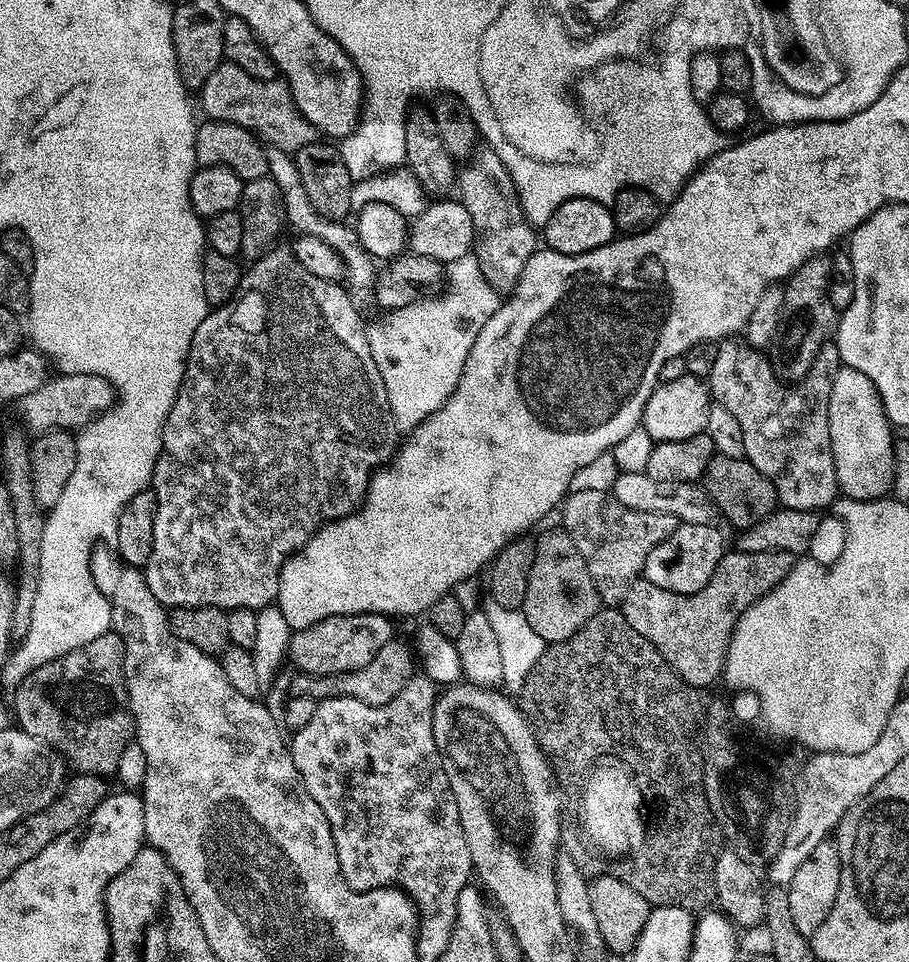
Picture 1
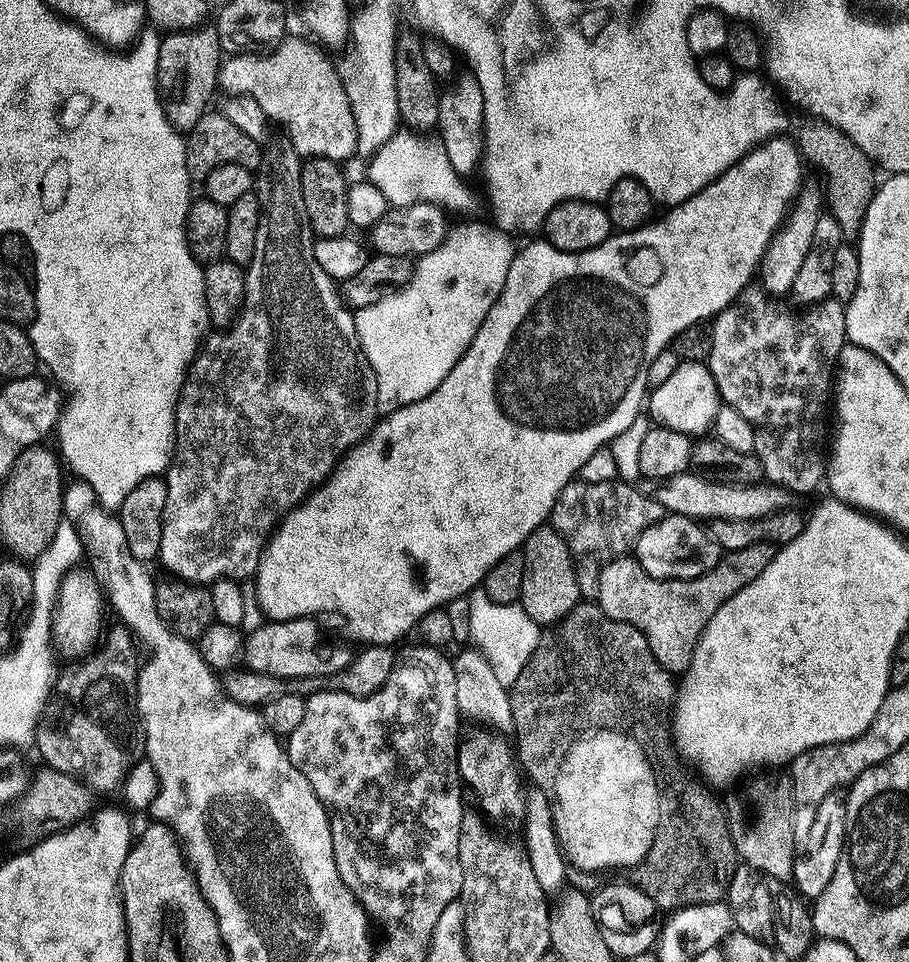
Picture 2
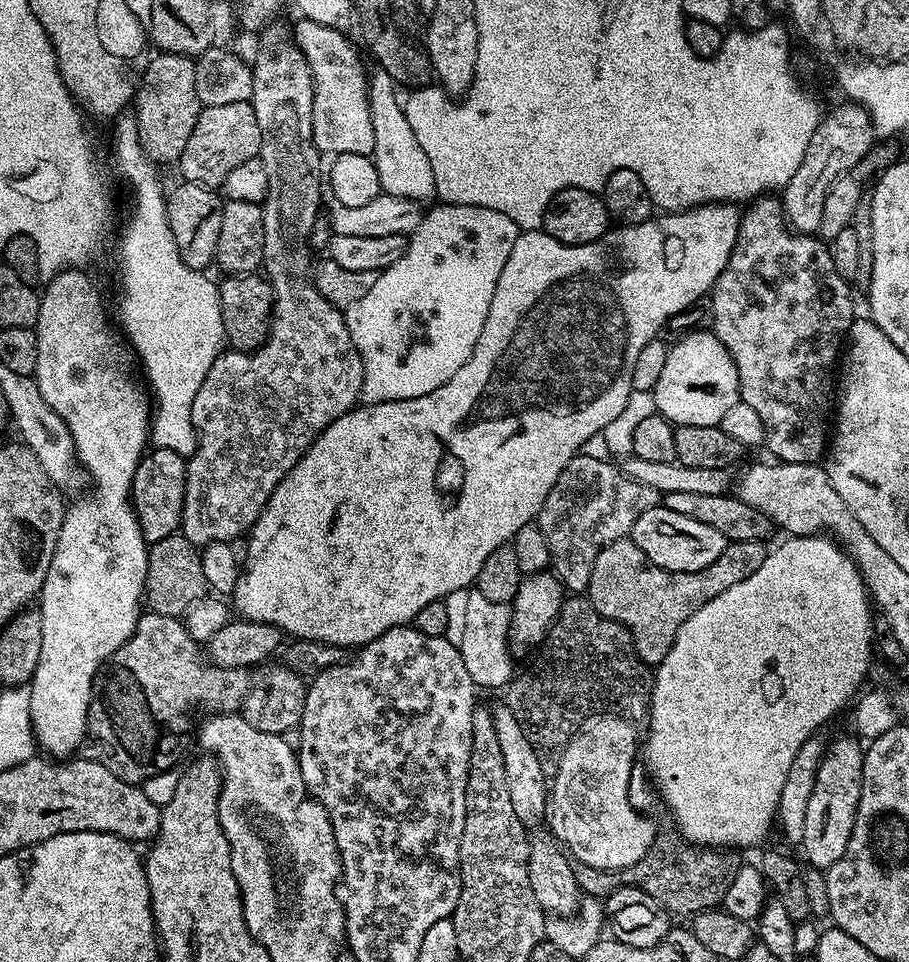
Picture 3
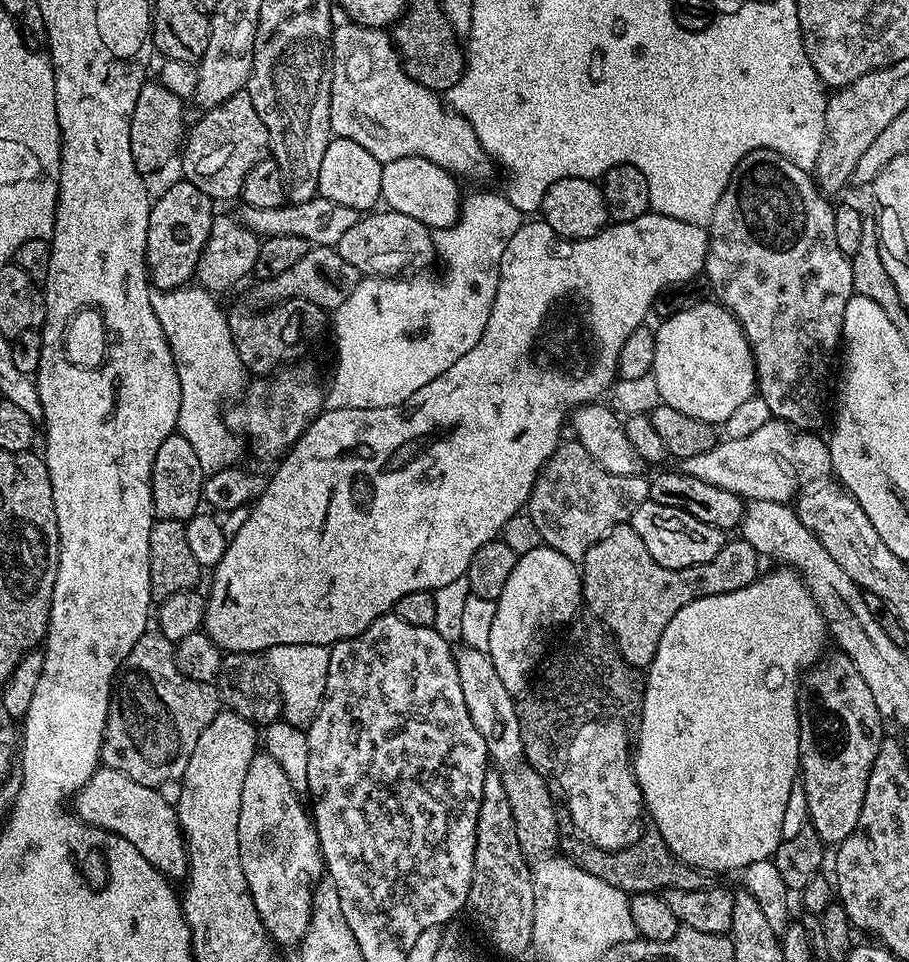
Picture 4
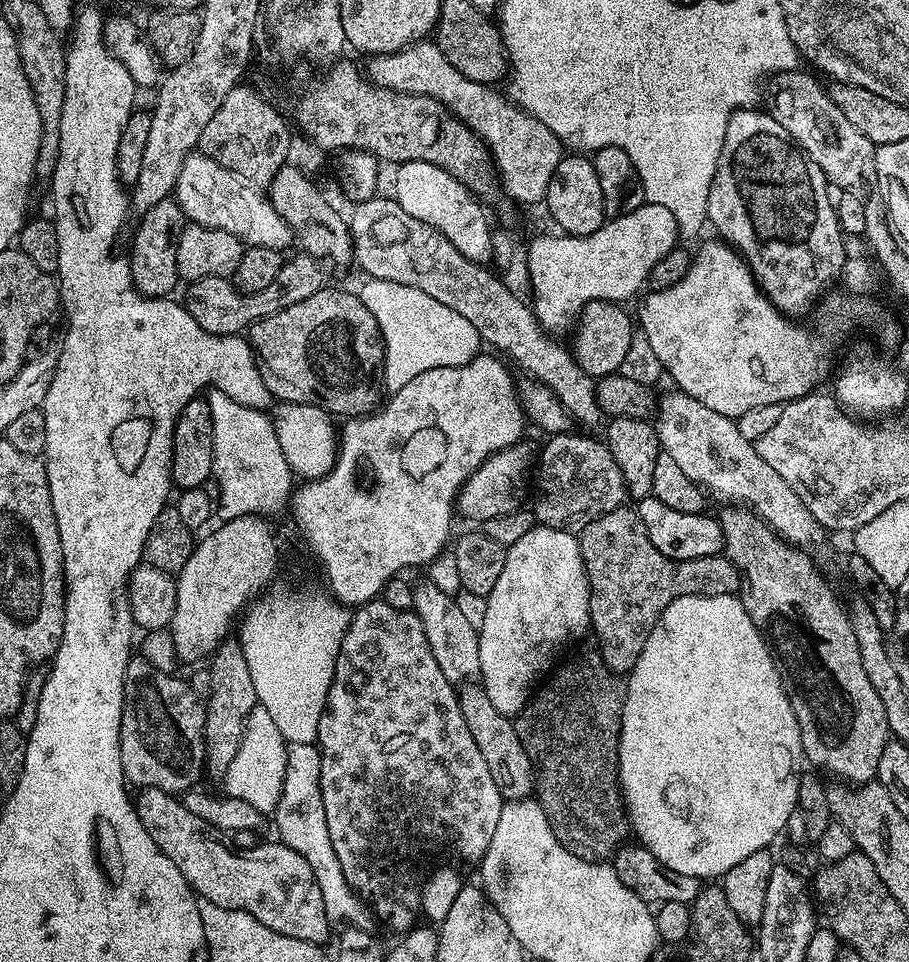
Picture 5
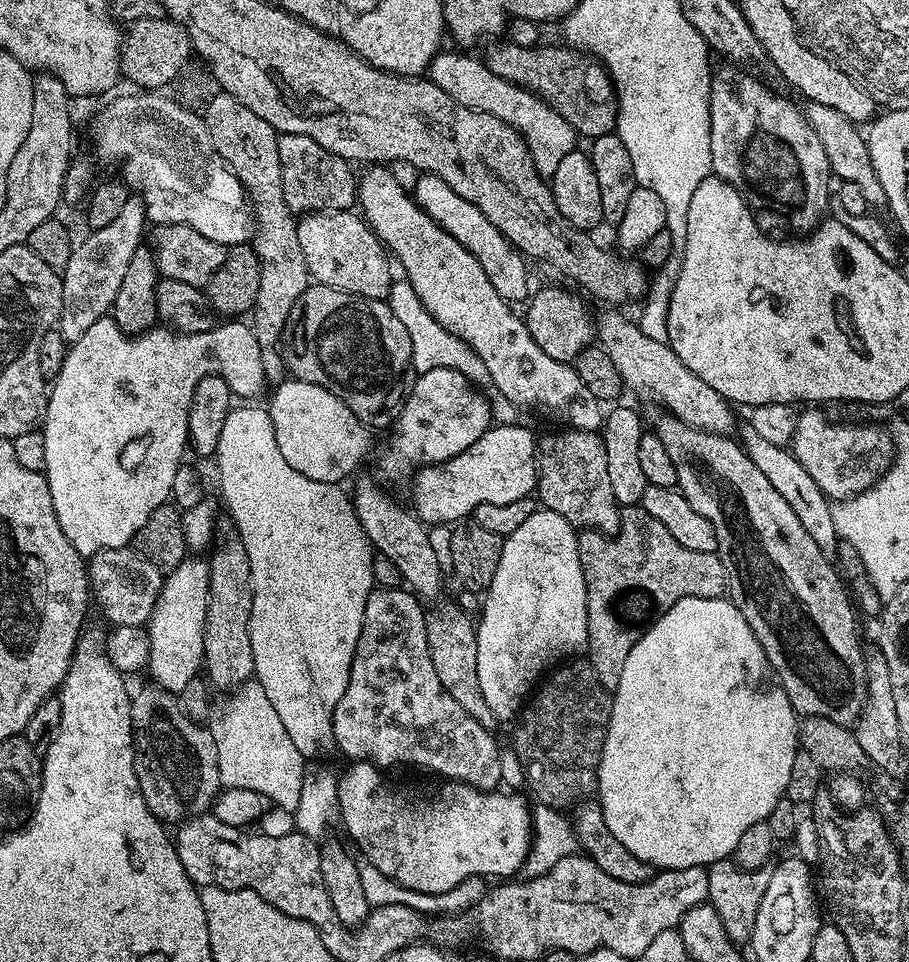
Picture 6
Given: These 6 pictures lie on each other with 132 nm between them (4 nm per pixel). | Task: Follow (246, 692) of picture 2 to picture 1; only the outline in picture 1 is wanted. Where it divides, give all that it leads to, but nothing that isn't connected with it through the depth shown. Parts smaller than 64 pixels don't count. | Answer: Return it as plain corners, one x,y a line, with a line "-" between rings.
394,638
374,654
374,662
362,666
362,670
353,672
339,672
333,676
293,675
288,684
288,692
298,698
314,698
317,702
330,698
354,698
358,702
366,702
366,706
382,706
394,698
408,684
414,675
414,652
408,644
400,638

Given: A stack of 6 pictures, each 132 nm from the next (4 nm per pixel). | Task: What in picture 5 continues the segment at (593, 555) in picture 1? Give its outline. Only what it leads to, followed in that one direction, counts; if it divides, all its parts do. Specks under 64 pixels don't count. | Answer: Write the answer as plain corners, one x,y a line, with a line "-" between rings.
569,430
567,432
558,432
547,437
548,440
544,444
544,449
539,449
538,463
534,468
534,480
536,476
536,493
532,496
532,504
530,503
530,510
536,515
537,521
546,528
566,528
569,530
579,530
585,524
590,523
594,518
598,518
602,514
606,514
610,510
621,507
626,500
626,489
624,487
624,479
622,478
622,470
618,470
618,462
614,462
614,454
610,454
607,443
603,439
595,440
592,434
584,434
588,436
575,436
575,431

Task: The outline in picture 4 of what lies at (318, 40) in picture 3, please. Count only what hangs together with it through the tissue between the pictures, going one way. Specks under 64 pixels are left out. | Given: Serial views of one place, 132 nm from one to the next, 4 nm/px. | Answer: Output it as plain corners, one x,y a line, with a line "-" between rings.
343,23
333,27
330,41
330,126
333,137
341,136
350,138
350,142
358,142
358,146
370,150
370,154
374,154
382,165
398,158
421,156
460,178
473,176
480,180
490,175
494,169
493,161
478,142
468,119
449,107
432,89
410,78
393,37
382,28
363,28
361,24

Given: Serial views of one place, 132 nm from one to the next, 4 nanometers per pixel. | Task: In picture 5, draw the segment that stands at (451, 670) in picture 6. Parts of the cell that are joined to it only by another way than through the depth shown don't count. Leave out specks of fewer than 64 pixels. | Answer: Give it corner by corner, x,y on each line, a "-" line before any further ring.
465,683
458,695
462,718
466,718
466,726
470,726
470,734
490,769
494,786
498,786
500,795
505,801
531,797
534,792
532,763
526,754
526,746
522,746
522,738
518,738
513,717
503,716
495,706
490,706
490,698
486,698
486,690
479,683

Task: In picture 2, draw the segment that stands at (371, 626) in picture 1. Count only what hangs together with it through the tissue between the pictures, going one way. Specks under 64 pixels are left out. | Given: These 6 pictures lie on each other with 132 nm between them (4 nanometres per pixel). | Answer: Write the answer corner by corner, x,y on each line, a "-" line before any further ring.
300,616
296,620
264,622
260,628
247,633
243,641
242,660
253,672
279,676
285,680
295,676
329,676
342,671
351,662
354,652
347,643
327,640
320,633
315,619

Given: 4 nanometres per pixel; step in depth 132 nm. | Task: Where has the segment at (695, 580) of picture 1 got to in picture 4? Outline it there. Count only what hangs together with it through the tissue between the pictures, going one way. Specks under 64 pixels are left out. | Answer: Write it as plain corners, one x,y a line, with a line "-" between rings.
647,500
634,510
631,518
632,529
642,538
646,550
658,562
667,568
685,568
686,566
698,566
702,562
710,562
718,550
726,542
723,531
706,522
698,522
694,514
686,514
686,510
673,510
671,506
658,506
658,502

